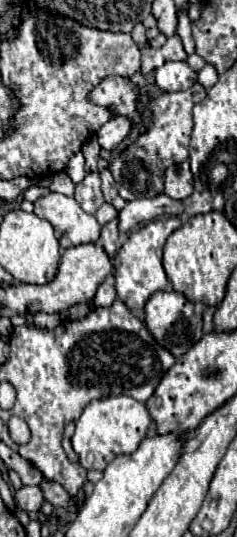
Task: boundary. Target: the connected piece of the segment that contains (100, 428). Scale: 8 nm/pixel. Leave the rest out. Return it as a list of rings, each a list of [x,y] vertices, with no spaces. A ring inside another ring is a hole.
[[[109,396],[103,400],[93,400],[75,422],[75,434],[71,438],[73,450],[79,454],[79,464],[85,470],[105,470],[105,466],[121,454],[133,454],[147,430],[151,428],[151,418],[145,404],[129,396]]]

